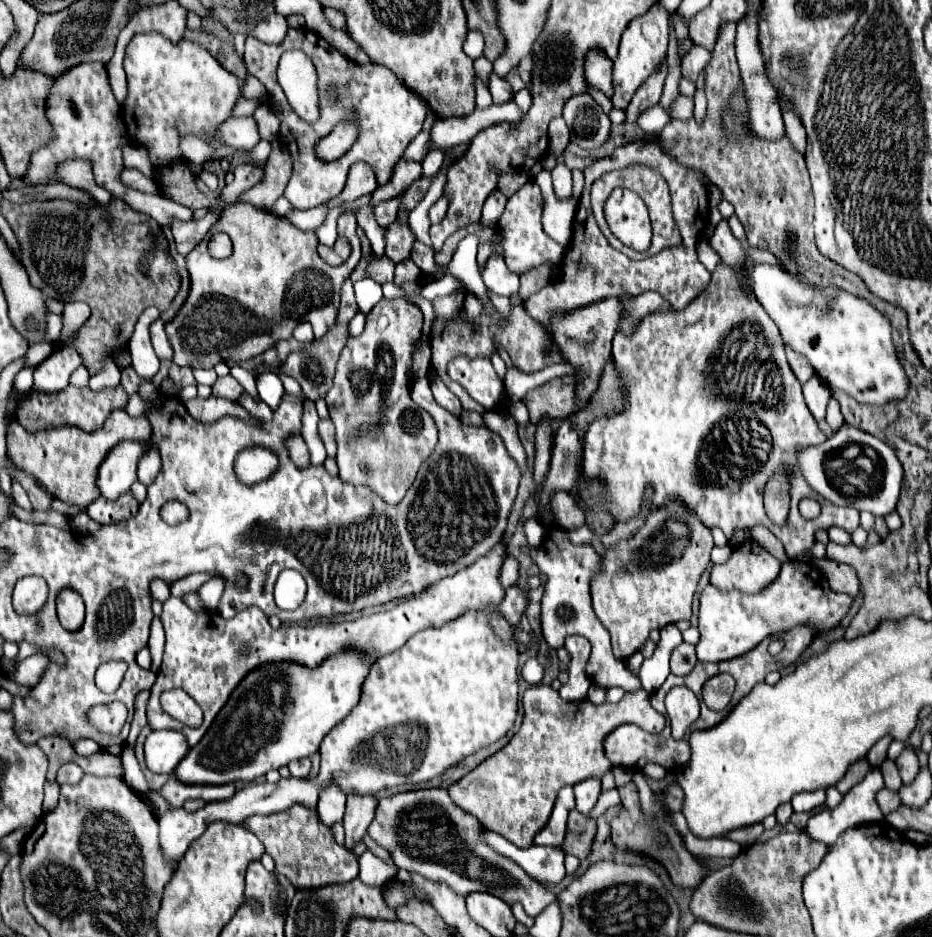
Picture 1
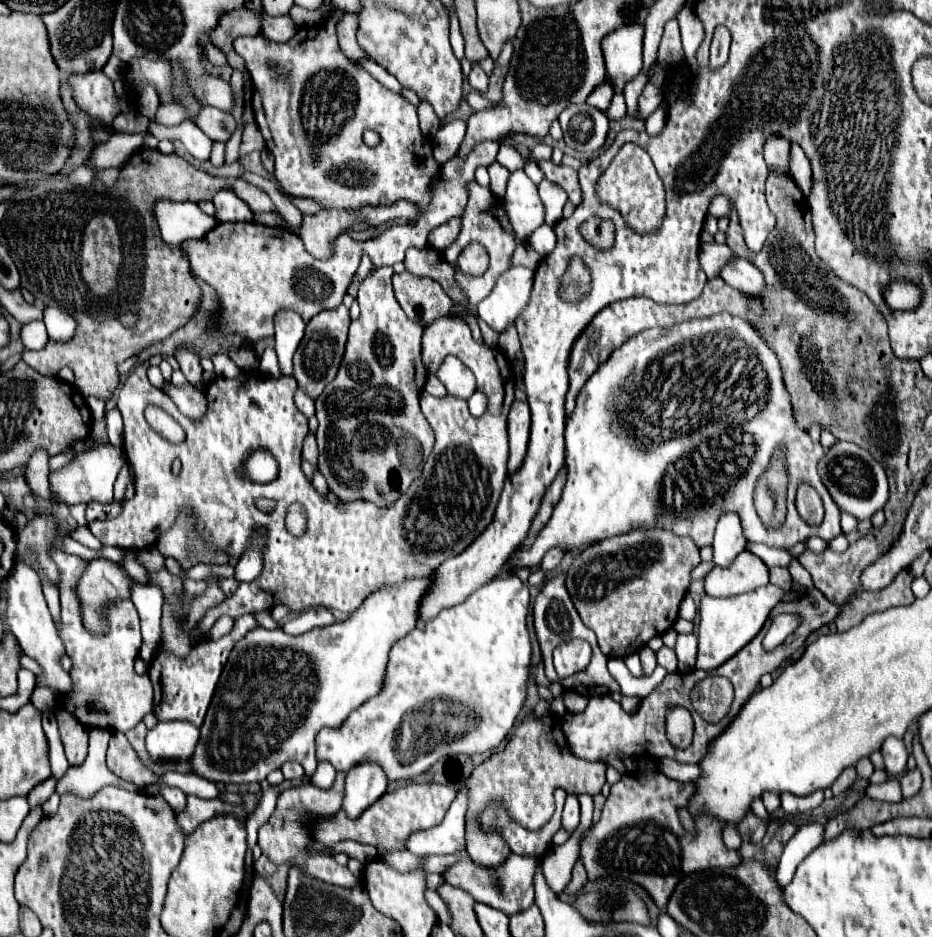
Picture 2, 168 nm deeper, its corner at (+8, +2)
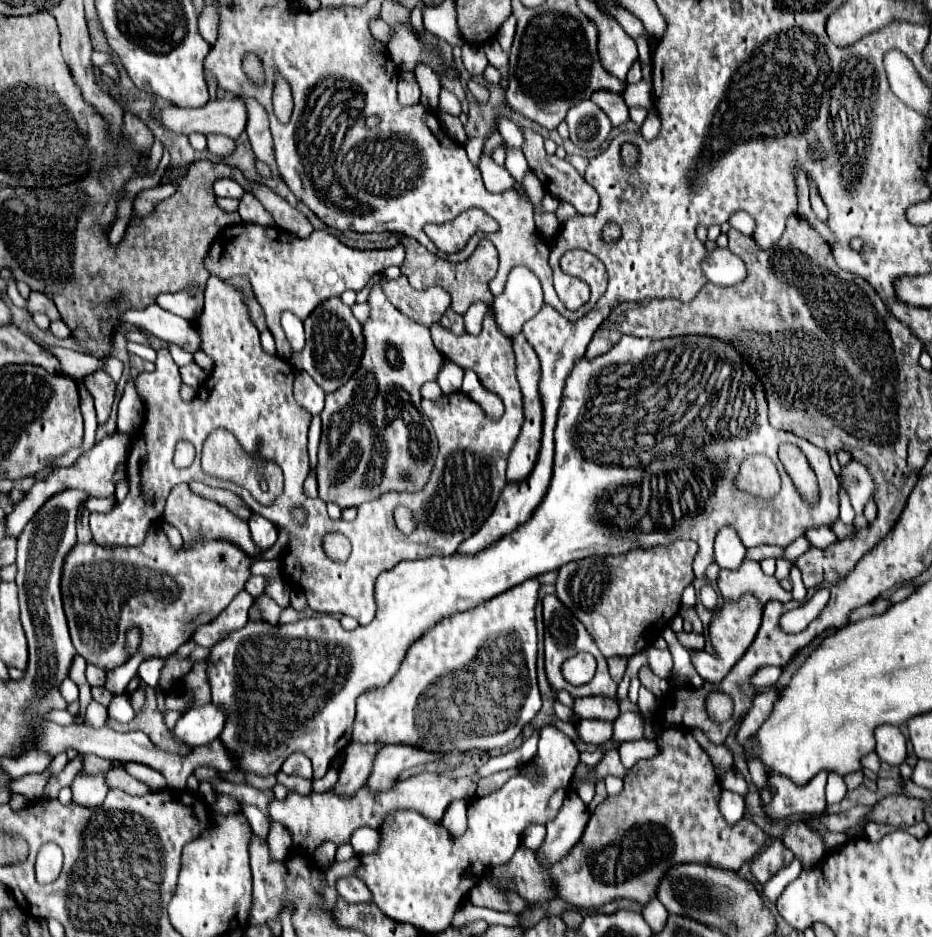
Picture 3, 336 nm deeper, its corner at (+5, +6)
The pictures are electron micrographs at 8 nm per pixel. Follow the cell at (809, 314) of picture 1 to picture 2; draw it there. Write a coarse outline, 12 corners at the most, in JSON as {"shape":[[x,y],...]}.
{"shape":[[732,258],[718,274],[728,286],[760,296],[764,276]]}

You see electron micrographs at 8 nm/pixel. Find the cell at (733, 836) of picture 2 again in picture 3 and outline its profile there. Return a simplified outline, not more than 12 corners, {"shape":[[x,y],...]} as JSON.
{"shape":[[725,788],[719,794],[719,810],[733,826],[744,815],[745,799]]}

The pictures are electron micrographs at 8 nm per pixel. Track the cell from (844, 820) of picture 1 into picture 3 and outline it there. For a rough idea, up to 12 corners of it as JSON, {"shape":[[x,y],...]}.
{"shape":[[795,858],[763,886],[769,902],[781,896],[803,866]]}

